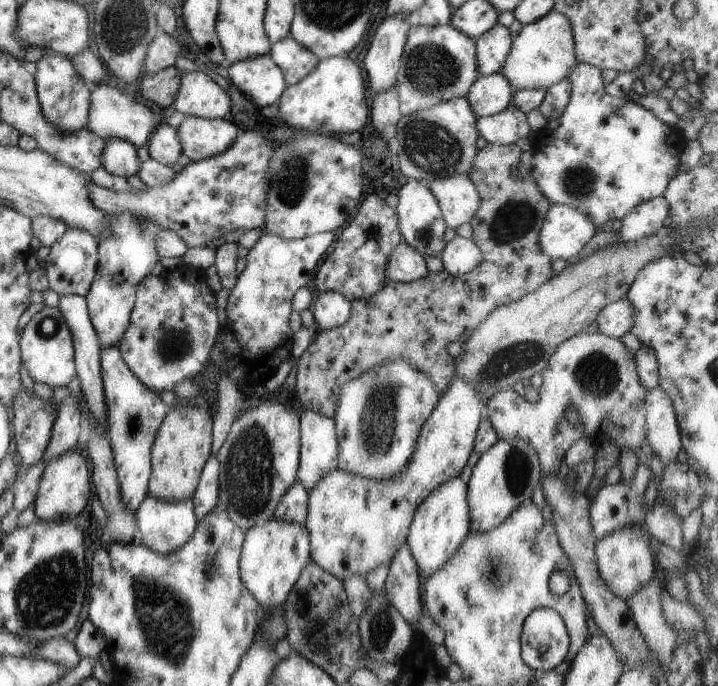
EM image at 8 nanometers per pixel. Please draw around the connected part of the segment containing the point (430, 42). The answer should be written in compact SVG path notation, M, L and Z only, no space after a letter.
M413 21L401 52L399 69L395 74L401 116L429 110L431 106L447 102L451 98L466 97L473 82L479 78L475 41L459 34L449 23L427 28Z

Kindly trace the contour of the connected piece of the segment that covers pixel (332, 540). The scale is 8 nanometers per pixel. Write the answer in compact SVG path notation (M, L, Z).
M453 378L439 395L400 473L378 481L336 468L308 490L304 527L308 530L310 560L341 582L353 575L363 577L376 566L387 565L406 542L412 516L420 502L437 485L457 477L465 466L485 403L476 393L476 386L464 378Z

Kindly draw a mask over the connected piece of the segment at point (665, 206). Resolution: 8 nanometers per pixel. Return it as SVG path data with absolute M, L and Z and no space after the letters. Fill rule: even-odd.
M662 196L638 203L621 220L621 228L615 232L617 233L615 240L607 243L599 250L605 250L607 246L619 246L619 244L637 242L637 240L641 240L645 236L655 234L663 226L663 221L668 215L669 204Z

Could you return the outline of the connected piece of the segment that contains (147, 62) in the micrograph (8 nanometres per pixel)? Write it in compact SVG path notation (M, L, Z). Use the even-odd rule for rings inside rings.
M156 34L145 54L143 74L153 74L157 70L172 66L178 56L179 46L175 38L169 34Z

